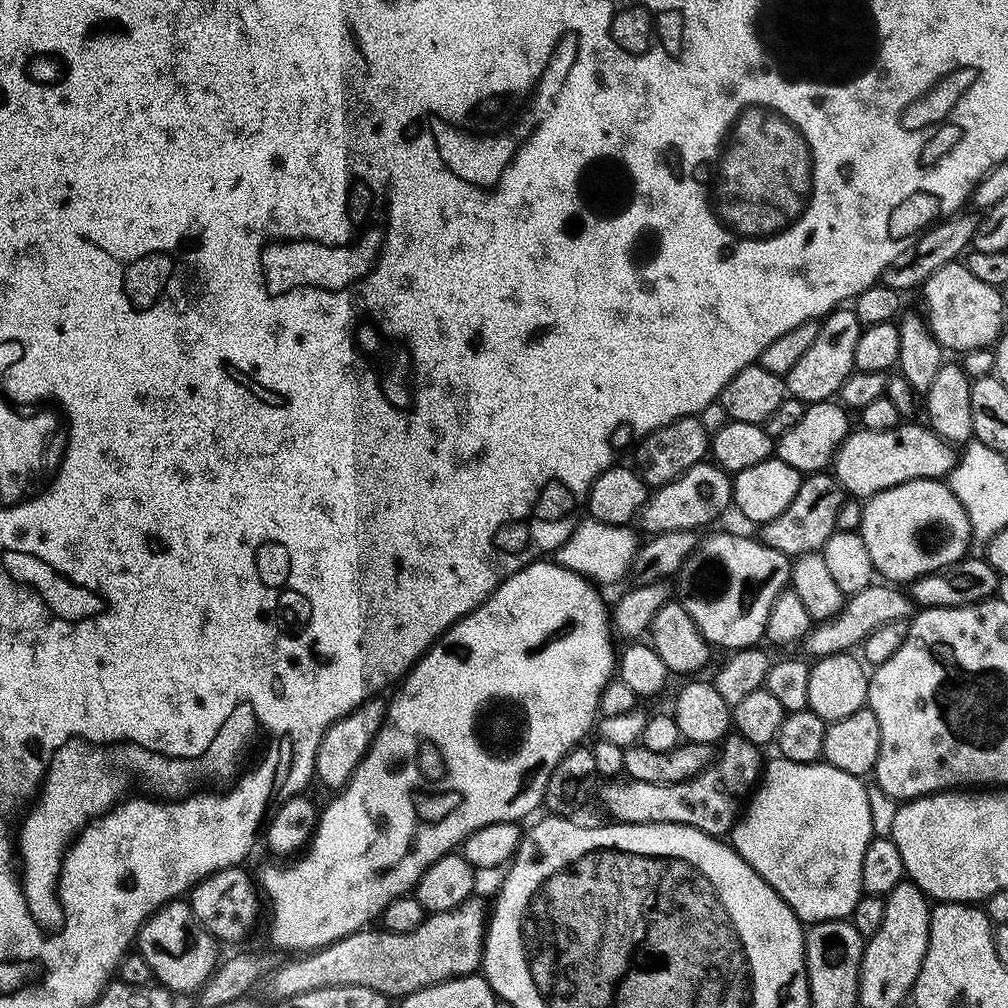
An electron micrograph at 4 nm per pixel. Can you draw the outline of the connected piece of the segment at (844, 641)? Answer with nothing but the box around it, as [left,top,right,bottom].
[802,582,914,658]

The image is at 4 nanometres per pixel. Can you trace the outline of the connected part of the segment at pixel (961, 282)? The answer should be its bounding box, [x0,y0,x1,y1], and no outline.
[922,263,1005,354]

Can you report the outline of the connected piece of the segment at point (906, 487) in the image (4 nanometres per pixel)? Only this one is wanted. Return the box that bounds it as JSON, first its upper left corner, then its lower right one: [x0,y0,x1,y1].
[860,479,974,582]

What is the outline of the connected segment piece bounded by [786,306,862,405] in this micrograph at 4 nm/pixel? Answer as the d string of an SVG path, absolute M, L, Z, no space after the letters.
M841 306L823 317L819 321L819 326L818 338L814 338L810 350L802 354L802 359L786 377L787 395L804 401L805 405L833 399L856 367L854 350L858 347L862 325L855 311L851 307Z

